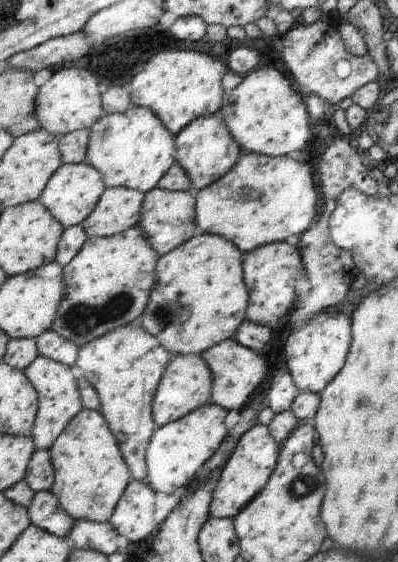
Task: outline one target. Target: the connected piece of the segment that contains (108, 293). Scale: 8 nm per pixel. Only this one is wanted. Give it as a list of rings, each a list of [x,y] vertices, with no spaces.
[[[139,225],[115,236],[88,238],[81,252],[64,266],[66,295],[52,330],[81,349],[117,328],[131,325],[150,303],[160,258]]]

